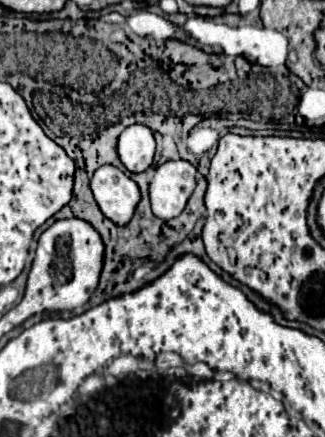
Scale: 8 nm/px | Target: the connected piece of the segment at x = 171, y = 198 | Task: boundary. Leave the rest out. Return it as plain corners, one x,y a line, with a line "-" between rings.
168,160
156,168
150,182
152,212
170,220
180,216
196,188
196,168
186,160

